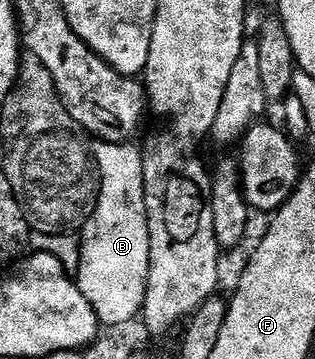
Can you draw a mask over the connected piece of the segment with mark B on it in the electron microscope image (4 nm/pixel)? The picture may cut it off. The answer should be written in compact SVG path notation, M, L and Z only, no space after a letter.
M95 142L92 154L98 165L98 174L102 188L98 190L98 204L92 217L86 221L80 232L82 238L82 256L78 259L78 288L88 297L103 328L124 321L139 318L146 296L148 269L150 268L150 238L148 237L148 217L146 216L146 198L144 197L144 173L142 172L142 151L134 148L133 142L104 143Z

